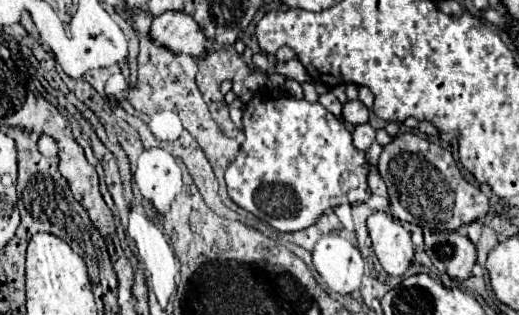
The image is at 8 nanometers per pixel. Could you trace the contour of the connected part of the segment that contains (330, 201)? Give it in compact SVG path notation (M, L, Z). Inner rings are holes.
M275 90L273 92L257 92L251 98L251 102L245 106L245 112L243 112L243 132L245 132L245 142L243 142L237 158L231 162L231 166L225 172L225 182L227 182L229 196L231 196L231 200L237 206L241 206L243 210L255 214L257 218L261 218L263 222L271 224L279 232L297 232L297 230L303 230L303 228L315 224L317 218L323 212L327 212L327 210L331 210L331 208L335 208L339 204L359 204L359 202L365 202L371 196L371 190L367 186L367 158L365 158L365 152L355 150L353 140L351 140L351 132L331 112L327 112L319 102L311 104L307 100L297 100L293 96L287 96L283 92L275 92Z

